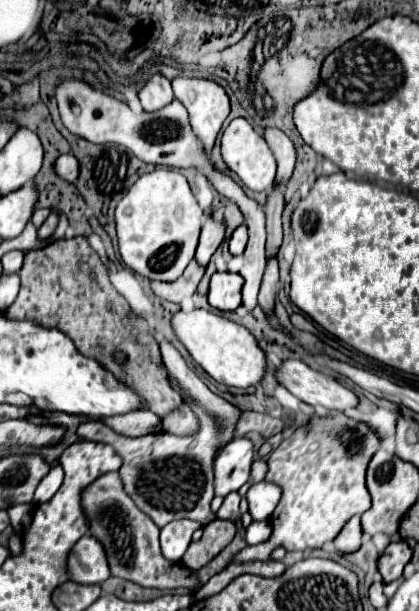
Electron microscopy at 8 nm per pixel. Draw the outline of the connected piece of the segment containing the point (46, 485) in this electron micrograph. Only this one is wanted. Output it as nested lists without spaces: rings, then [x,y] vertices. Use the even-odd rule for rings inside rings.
[[[60,465],[50,467],[48,475],[40,481],[40,485],[38,485],[36,493],[34,493],[34,503],[44,503],[44,501],[52,499],[52,495],[54,495],[54,493],[60,489],[60,485],[62,485],[62,477],[64,477],[64,471],[62,471]]]

